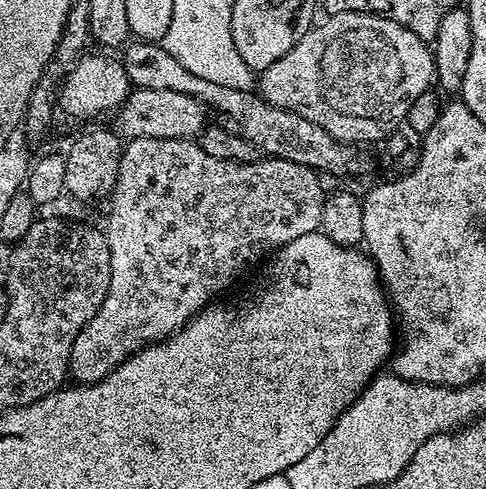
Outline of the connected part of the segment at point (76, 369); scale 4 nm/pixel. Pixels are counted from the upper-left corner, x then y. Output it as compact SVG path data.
M191 139L126 140L105 226L111 262L109 289L101 309L73 341L70 378L79 385L100 383L142 347L160 343L179 331L208 303L218 300L222 296L219 294L233 286L259 258L270 256L305 233L318 231L325 198L319 179L320 172L288 159L217 160Z

